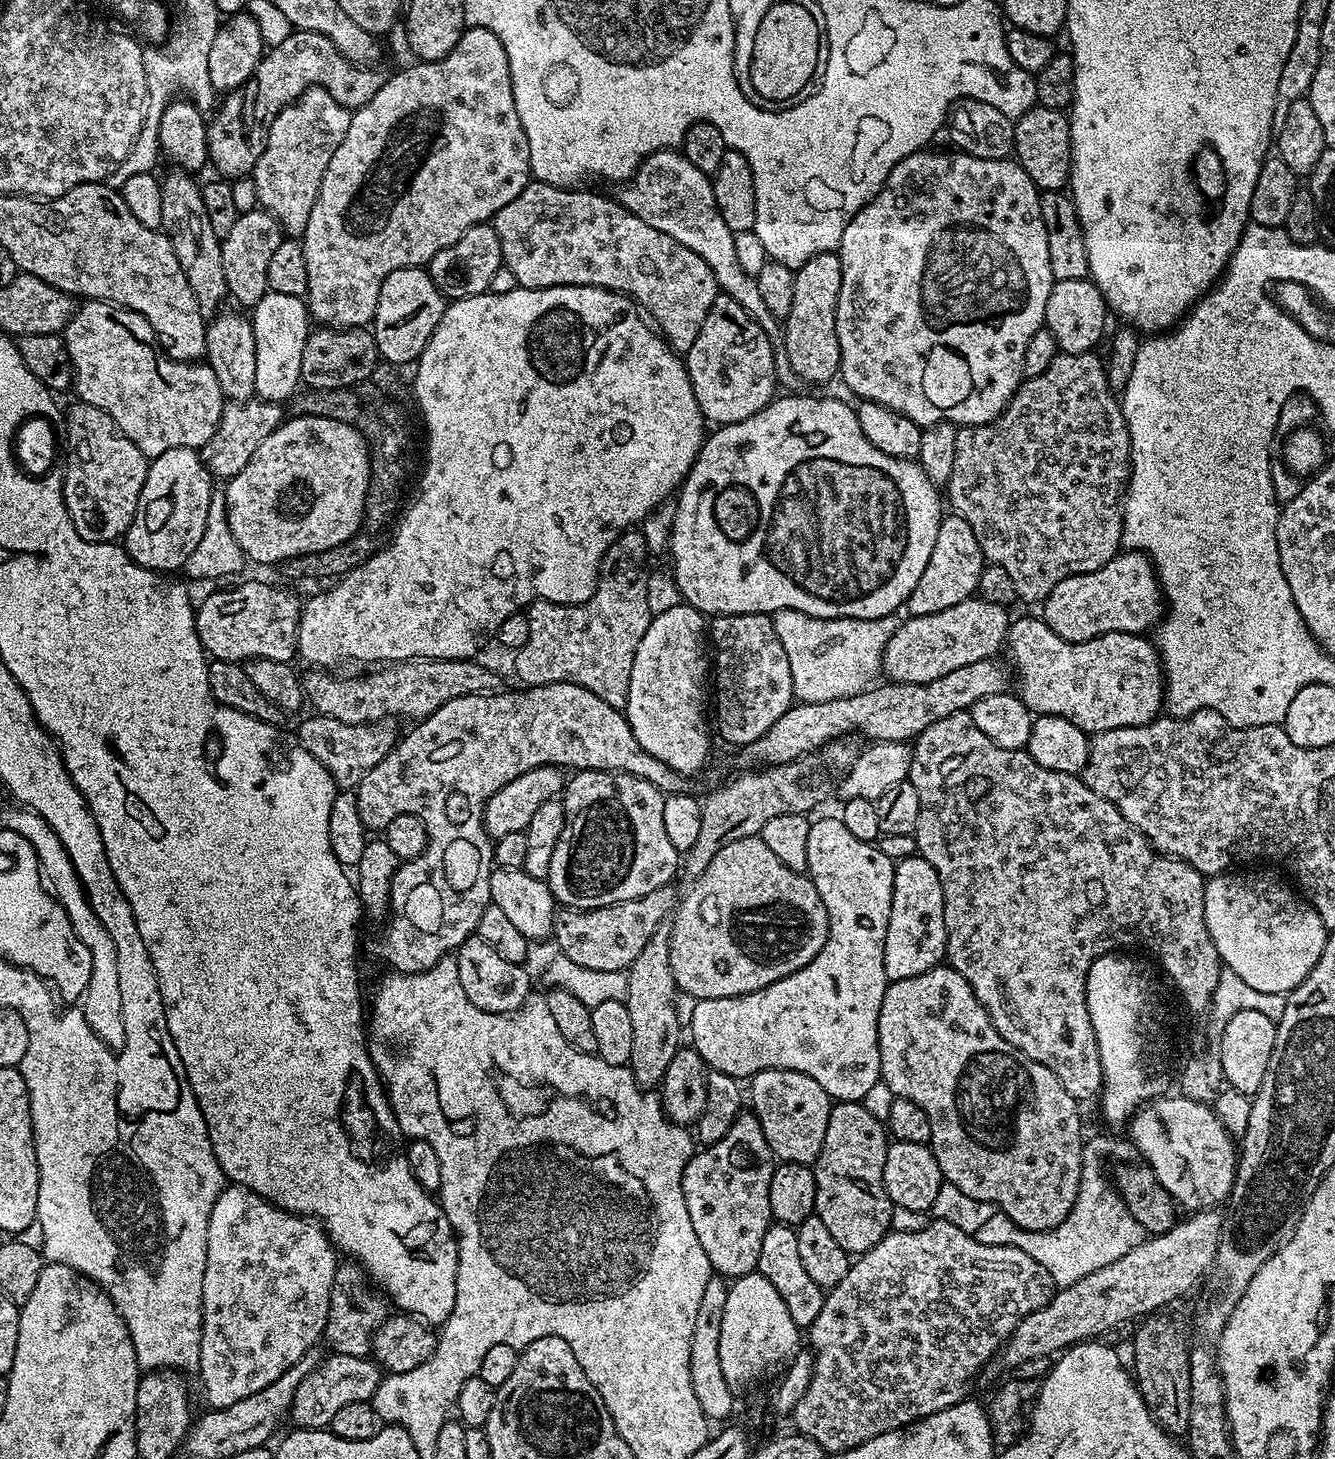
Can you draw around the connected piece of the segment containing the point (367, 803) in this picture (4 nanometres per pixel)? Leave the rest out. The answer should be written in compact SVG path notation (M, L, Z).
M537 684L520 690L524 692L500 691L496 690L491 694L481 694L479 696L463 696L446 702L446 706L442 706L434 714L430 714L424 720L419 721L413 727L416 728L413 732L408 732L405 736L401 735L396 747L390 750L390 754L386 754L382 758L382 762L378 762L374 766L374 770L368 771L354 789L359 802L359 814L362 817L365 829L369 831L380 830L382 832L399 815L414 814L418 818L422 818L422 822L428 831L426 850L418 858L403 861L397 867L392 879L390 915L386 920L388 929L385 930L384 937L380 940L380 952L384 955L385 962L389 964L387 966L389 969L397 972L425 972L430 970L440 959L449 955L450 948L447 948L444 944L458 946L462 942L466 942L466 938L476 932L478 922L482 918L482 910L486 910L489 904L492 903L490 874L494 867L494 841L488 835L488 831L484 829L484 807L494 793L502 790L502 786L506 786L506 782L514 782L514 778L518 778L518 774L526 774L526 770L534 770L543 764L554 764L563 766L568 770L628 772L631 776L640 776L646 782L650 782L664 794L685 791L685 777L677 772L675 768L671 768L666 762L662 762L648 754L642 746L638 746L638 738L634 738L634 730L630 726L627 715L621 709L610 706L610 702L602 702L602 698L598 698L598 694L594 694L577 684Z

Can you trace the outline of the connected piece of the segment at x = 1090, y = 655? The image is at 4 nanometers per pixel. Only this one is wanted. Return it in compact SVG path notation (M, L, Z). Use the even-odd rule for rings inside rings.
M1039 615L1020 616L1008 625L1007 663L1020 679L1021 702L1036 716L1061 716L1074 722L1082 731L1095 734L1106 730L1133 728L1151 724L1161 715L1166 704L1166 677L1155 643L1147 635L1135 632L1111 632L1086 642L1066 642Z

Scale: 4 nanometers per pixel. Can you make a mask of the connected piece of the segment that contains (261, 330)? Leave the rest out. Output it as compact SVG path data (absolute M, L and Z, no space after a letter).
M268 292L252 309L250 321L256 344L254 393L265 401L285 403L302 382L302 351L310 331L307 303L301 296Z

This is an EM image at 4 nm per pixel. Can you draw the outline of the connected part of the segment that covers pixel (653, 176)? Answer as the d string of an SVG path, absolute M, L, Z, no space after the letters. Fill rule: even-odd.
M654 150L641 159L632 178L623 181L619 188L618 199L623 208L642 218L646 226L654 226L654 230L670 234L670 238L674 238L674 242L682 242L686 250L694 250L694 254L701 256L710 270L714 270L723 295L732 296L734 302L743 306L768 336L776 338L781 335L781 321L766 310L756 277L744 273L738 264L734 233L726 222L722 222L709 173L698 170L694 162L684 157L683 151Z

